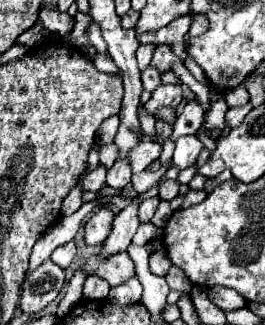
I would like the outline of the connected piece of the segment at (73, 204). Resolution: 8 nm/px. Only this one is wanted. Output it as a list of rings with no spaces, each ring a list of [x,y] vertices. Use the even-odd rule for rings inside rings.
[[[76,185],[62,201],[62,215],[76,213],[80,209],[80,205],[82,205],[82,189],[80,189],[80,185]]]

